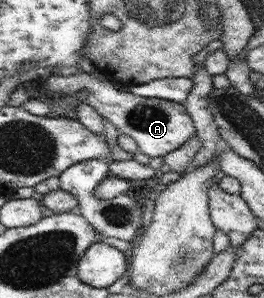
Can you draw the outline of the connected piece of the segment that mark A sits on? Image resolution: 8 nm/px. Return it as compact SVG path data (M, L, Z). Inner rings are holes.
M80 69L78 74L70 77L50 75L45 86L53 94L61 95L76 94L82 88L88 89L88 101L85 103L92 106L102 118L112 123L120 133L132 137L139 147L139 152L148 157L164 157L188 141L195 133L195 125L184 105L166 99L141 97L130 91L121 92L114 83L95 79L94 74L94 69L91 71Z

